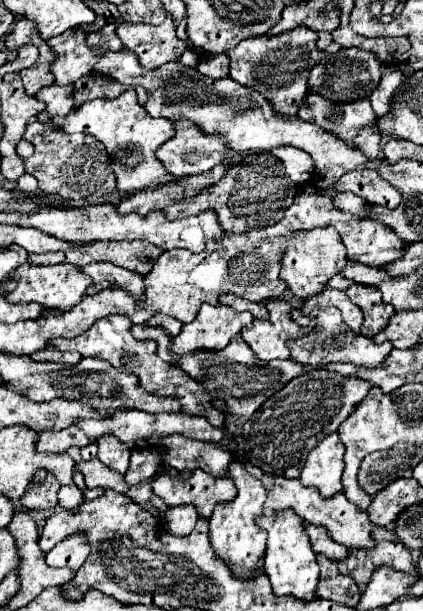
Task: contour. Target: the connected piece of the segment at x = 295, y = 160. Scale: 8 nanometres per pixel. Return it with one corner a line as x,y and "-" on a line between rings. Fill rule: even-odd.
273,148
271,152
283,162
289,178
295,184
303,184
313,178
313,160
307,152
301,152
297,148

